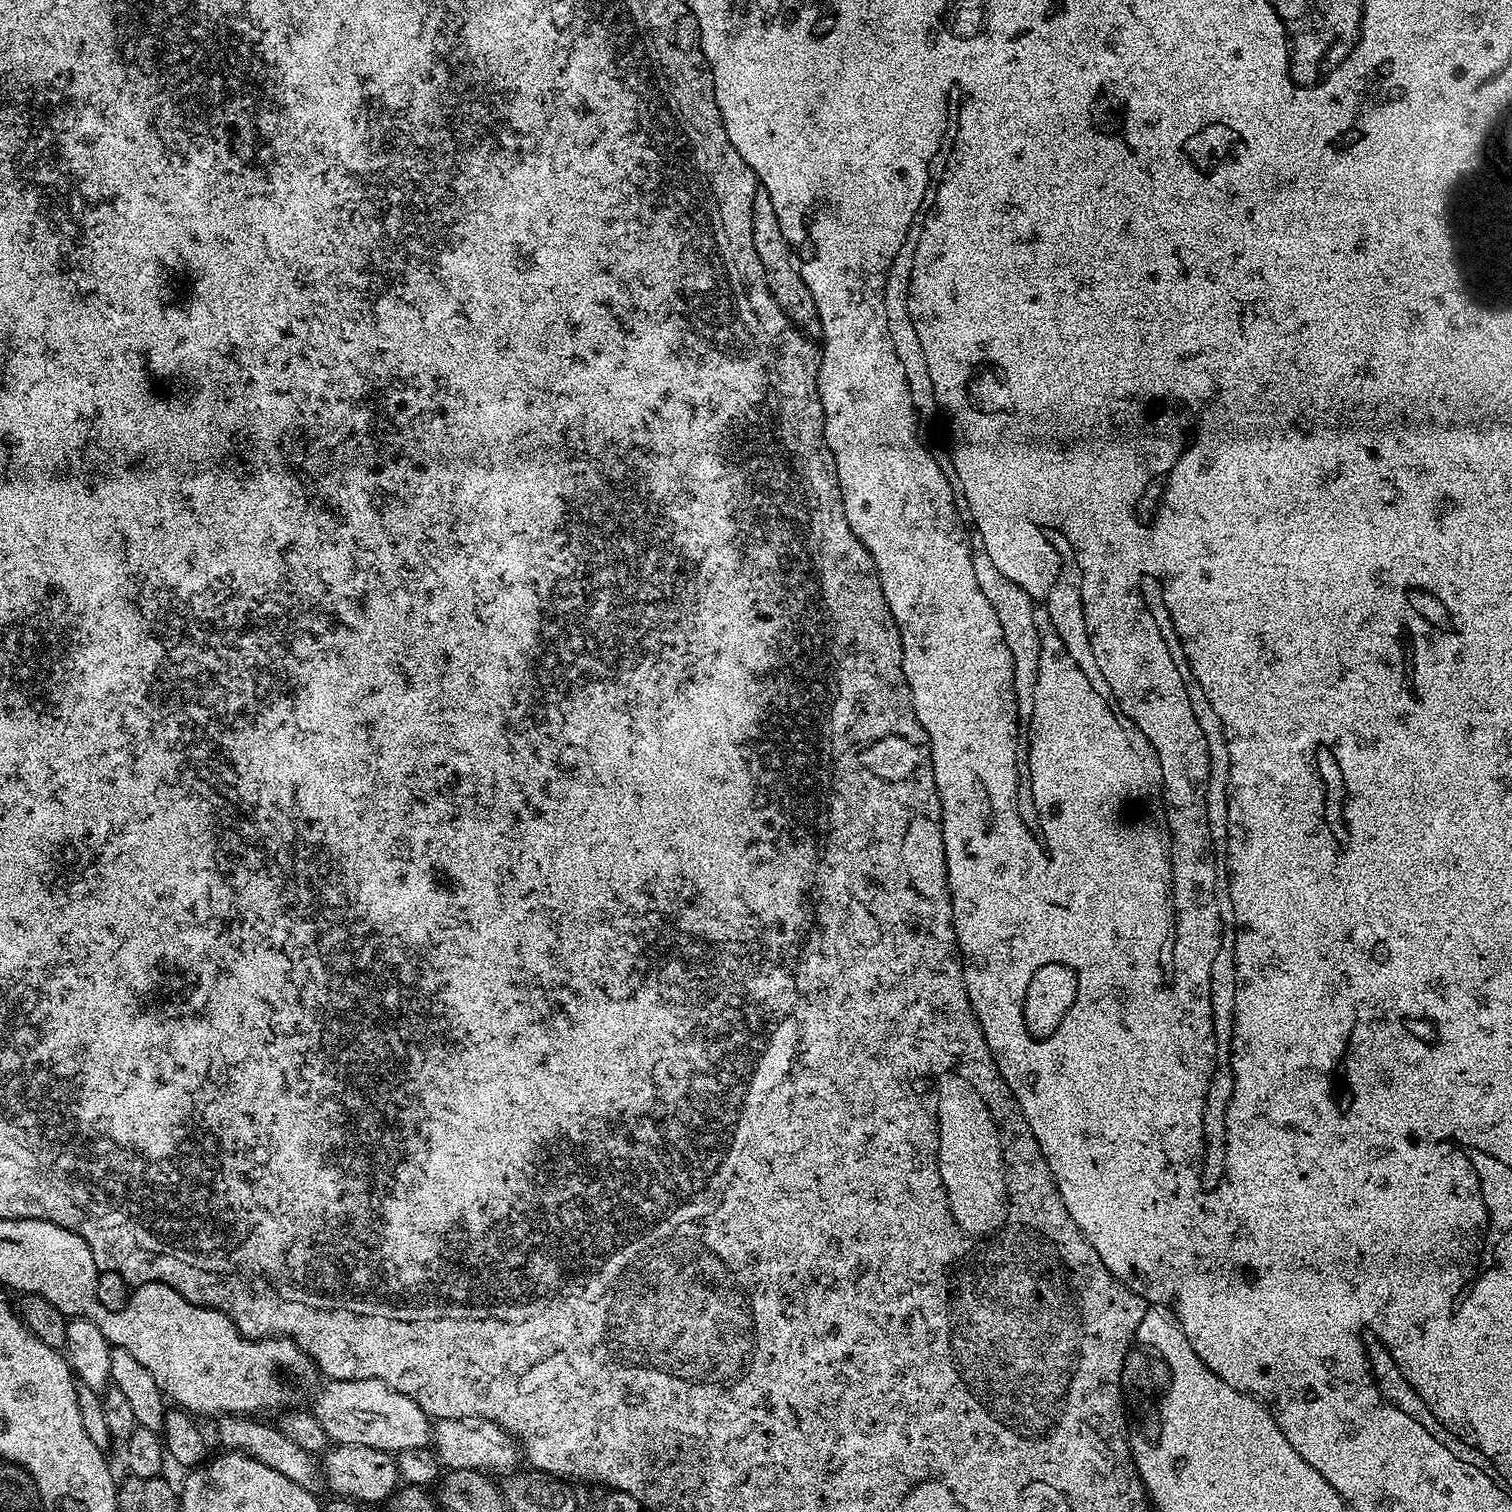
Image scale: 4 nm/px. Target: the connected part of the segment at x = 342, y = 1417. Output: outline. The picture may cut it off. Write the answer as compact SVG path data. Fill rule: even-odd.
M328 1380L310 1405L317 1422L336 1444L374 1446L393 1454L411 1448L429 1447L433 1421L406 1394L396 1392L381 1380Z

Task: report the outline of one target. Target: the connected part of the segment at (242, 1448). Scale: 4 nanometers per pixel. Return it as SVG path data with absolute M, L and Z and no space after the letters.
M225 1414L219 1417L220 1440L225 1444L223 1447L252 1456L266 1466L270 1466L270 1470L278 1470L278 1474L290 1478L290 1482L294 1482L294 1486L302 1486L302 1490L313 1494L320 1494L320 1491L323 1493L326 1485L317 1457L313 1453L302 1450L298 1442L290 1442L290 1438L286 1438L286 1434L282 1434L275 1423L263 1424L262 1421L263 1419L243 1414Z

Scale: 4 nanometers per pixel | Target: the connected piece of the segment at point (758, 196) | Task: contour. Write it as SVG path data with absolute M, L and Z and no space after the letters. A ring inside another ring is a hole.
M762 190L754 194L754 210L752 211L752 233L754 234L754 250L758 254L758 262L762 262L762 270L766 274L766 286L778 302L778 306L790 318L790 322L799 332L809 338L823 337L822 318L818 318L818 306L810 295L810 286L802 282L802 274L798 261L782 234L782 226L778 226L778 214L774 214L774 206L770 198Z

